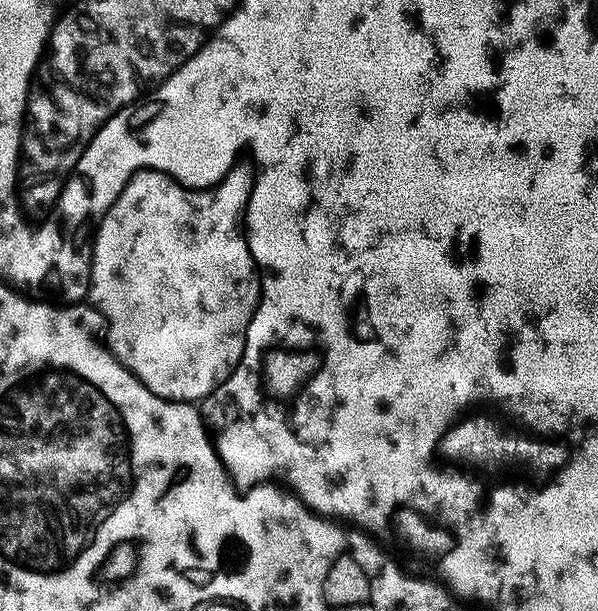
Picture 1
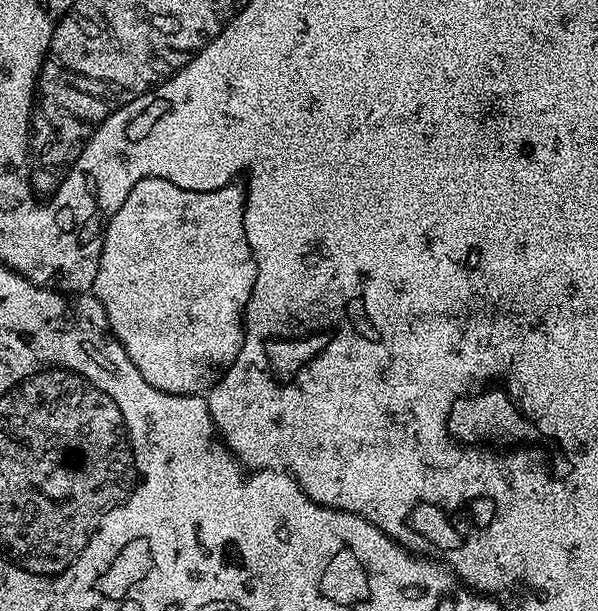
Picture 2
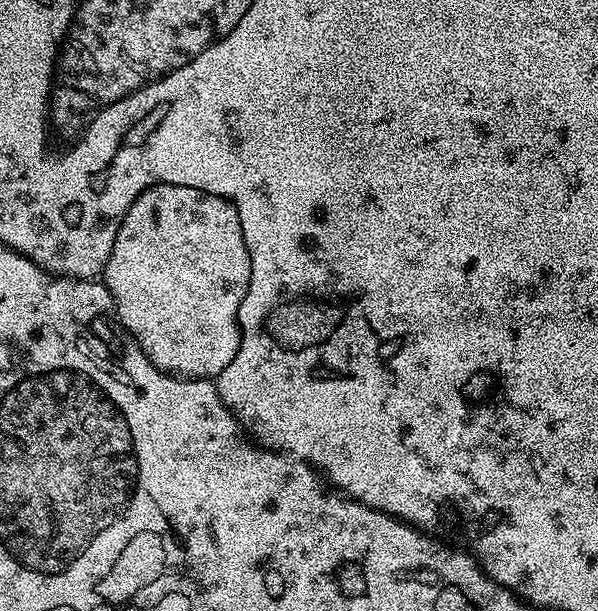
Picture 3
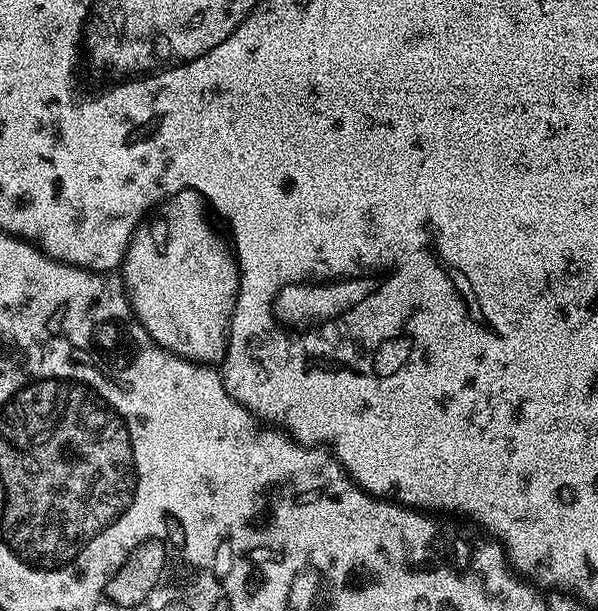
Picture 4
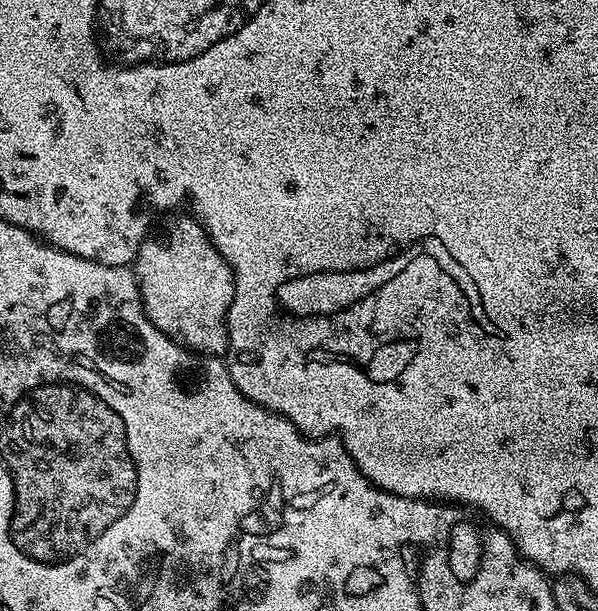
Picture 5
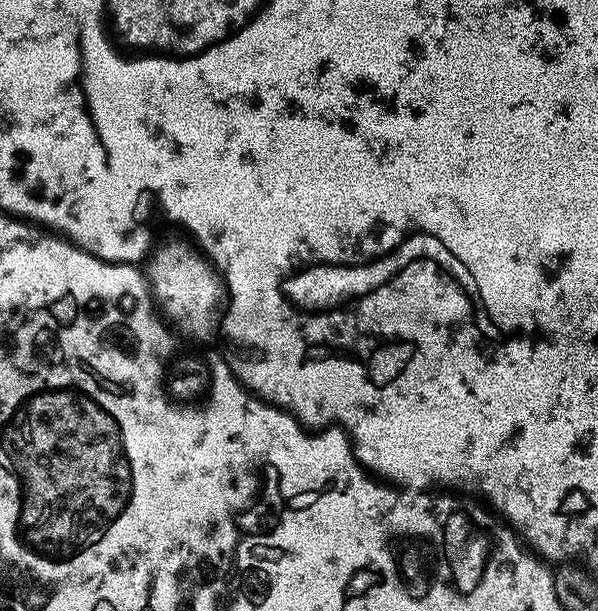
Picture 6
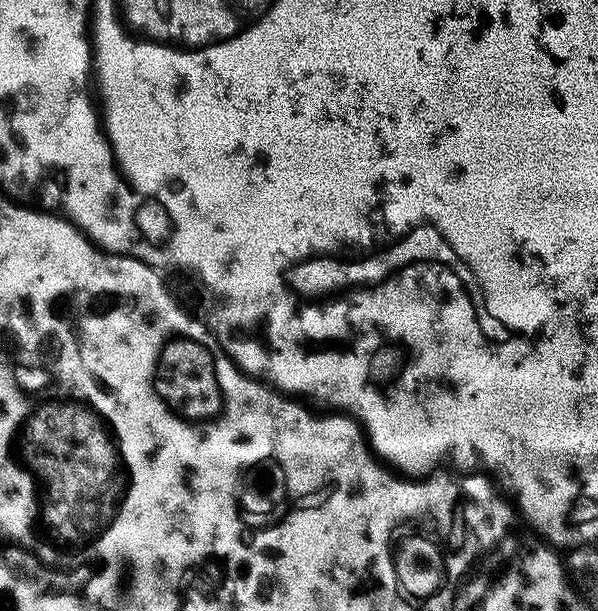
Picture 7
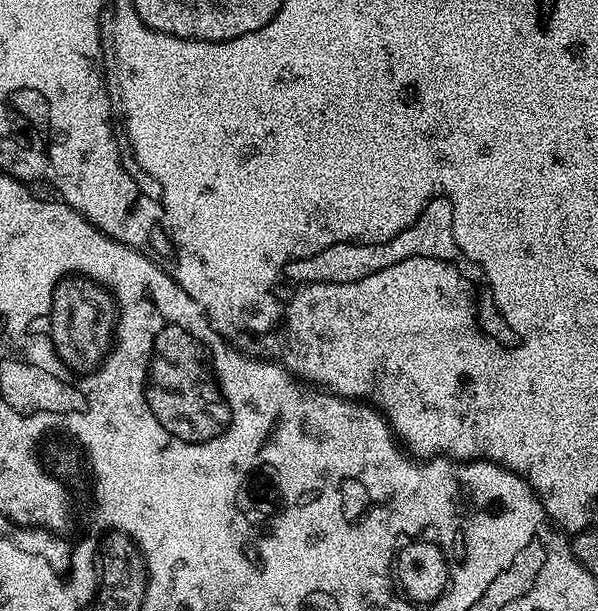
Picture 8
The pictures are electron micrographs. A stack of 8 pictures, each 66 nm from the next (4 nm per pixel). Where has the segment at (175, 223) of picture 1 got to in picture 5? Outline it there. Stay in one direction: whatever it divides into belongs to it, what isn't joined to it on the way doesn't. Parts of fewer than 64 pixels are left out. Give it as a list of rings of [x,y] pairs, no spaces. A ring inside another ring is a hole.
[[[199,219],[180,220],[162,236],[152,234],[145,238],[136,251],[134,275],[140,285],[140,303],[144,305],[144,313],[158,330],[162,330],[162,334],[183,348],[205,356],[223,357],[227,353],[228,311],[236,293],[236,282],[232,278],[232,267],[212,245]]]

